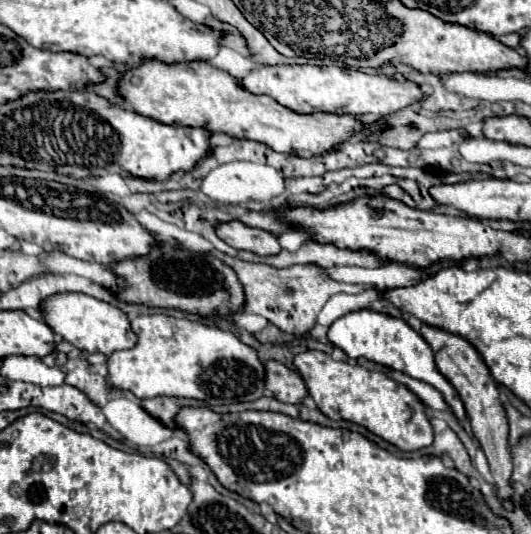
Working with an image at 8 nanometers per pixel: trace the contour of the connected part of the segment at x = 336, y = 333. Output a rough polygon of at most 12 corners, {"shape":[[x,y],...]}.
{"shape":[[371,309],[329,327],[329,341],[433,385],[459,421],[465,405],[407,321]]}

